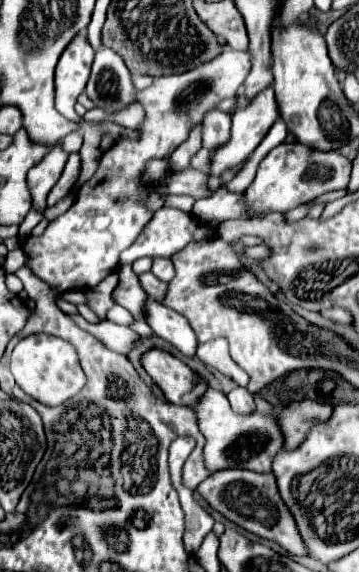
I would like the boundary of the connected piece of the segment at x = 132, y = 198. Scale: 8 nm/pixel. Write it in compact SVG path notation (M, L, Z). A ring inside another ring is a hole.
M225 46L221 56L215 56L209 64L199 64L183 74L159 76L149 88L139 90L137 100L145 108L145 122L139 126L141 138L137 142L119 140L103 152L95 176L81 186L75 204L65 214L51 220L41 236L29 236L25 240L23 250L29 256L27 266L57 292L95 288L117 268L119 254L135 242L153 216L139 202L139 194L145 190L145 186L139 184L145 162L149 158L169 158L187 138L191 126L201 122L209 108L215 108L223 98L237 96L247 74L249 50L237 52Z

